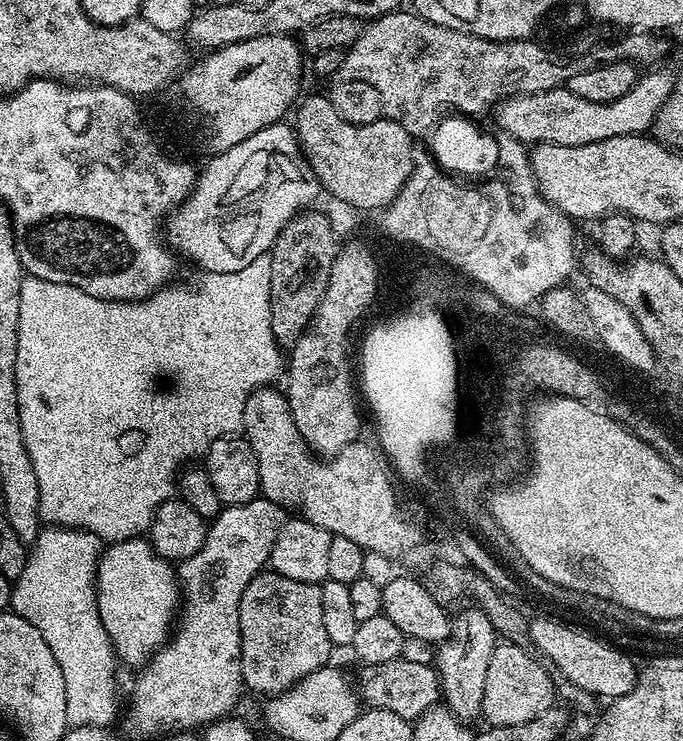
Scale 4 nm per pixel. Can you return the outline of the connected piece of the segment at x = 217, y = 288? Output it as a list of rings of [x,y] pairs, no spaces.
[[[265,254],[254,258],[236,272],[206,272],[185,284],[160,286],[154,292],[129,302],[124,298],[103,300],[101,296],[86,294],[69,284],[43,280],[25,275],[20,291],[18,310],[18,350],[16,351],[16,394],[20,415],[21,436],[28,458],[37,478],[40,492],[38,516],[45,525],[61,524],[64,528],[85,528],[92,536],[108,540],[109,545],[124,540],[135,540],[147,533],[152,525],[156,508],[173,499],[178,488],[178,477],[185,466],[191,465],[207,453],[208,447],[218,438],[235,436],[244,426],[244,403],[250,386],[272,382],[282,372],[282,352],[271,326],[270,276],[273,257]]]

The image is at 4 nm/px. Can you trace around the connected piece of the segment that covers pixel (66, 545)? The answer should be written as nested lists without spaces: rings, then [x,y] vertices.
[[[43,540],[31,545],[28,561],[12,586],[11,611],[18,613],[38,634],[42,634],[50,654],[58,658],[62,666],[62,678],[66,681],[66,718],[69,725],[81,723],[80,708],[100,708],[105,704],[112,708],[116,704],[116,663],[118,657],[112,647],[112,639],[104,625],[96,600],[98,560],[88,553],[88,548],[80,540]]]

